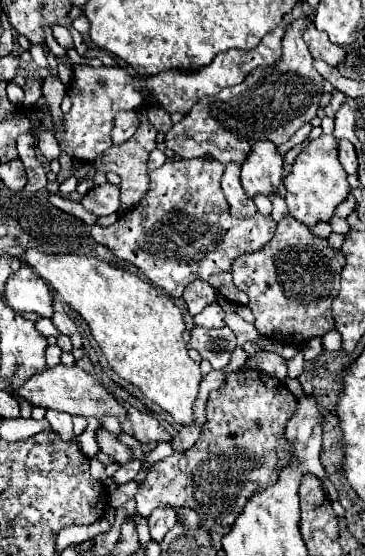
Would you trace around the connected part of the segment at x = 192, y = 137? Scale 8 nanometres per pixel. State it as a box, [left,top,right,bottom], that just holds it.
[165,17,323,163]

